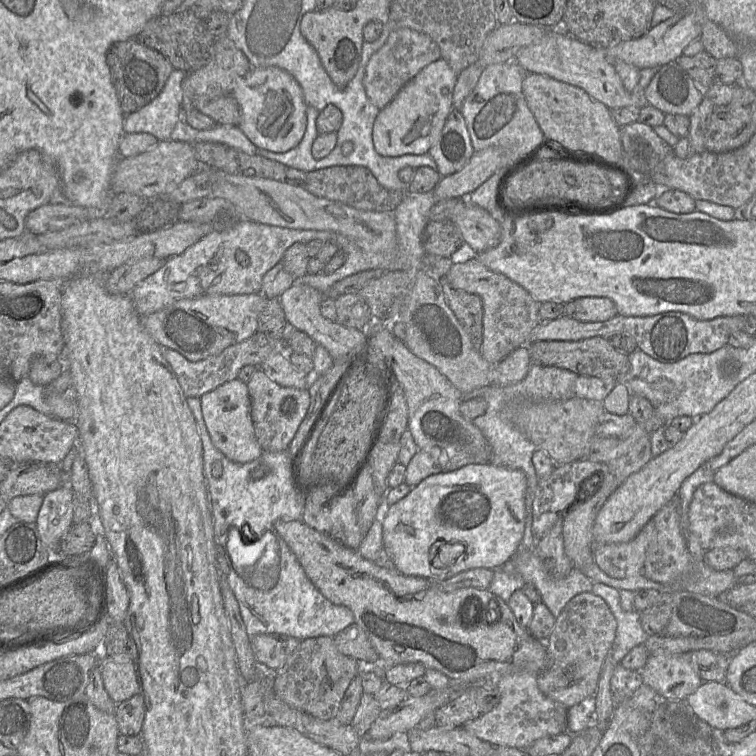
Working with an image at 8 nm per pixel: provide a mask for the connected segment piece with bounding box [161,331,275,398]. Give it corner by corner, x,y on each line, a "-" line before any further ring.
257,331
248,339
227,347
220,354
200,361
189,361
179,352
168,347
161,347
161,352
176,376
186,398
201,398
205,393
236,379
239,371
244,366
253,365
259,367
274,349
275,343
262,332

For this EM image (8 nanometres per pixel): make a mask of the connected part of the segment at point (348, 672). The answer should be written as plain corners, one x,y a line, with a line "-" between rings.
333,637
306,638
300,641
285,663
276,669
274,689
277,696
293,708
319,719
334,719
346,689
360,673
361,667
356,659
337,649

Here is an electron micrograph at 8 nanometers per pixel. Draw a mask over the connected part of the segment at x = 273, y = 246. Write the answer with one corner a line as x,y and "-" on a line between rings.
242,218
232,228
211,232
181,254
167,259
163,266
131,291
130,297
138,314
147,316
182,299
261,293
264,275
281,261
288,247
314,239
340,247
336,243
338,235
332,231
280,227

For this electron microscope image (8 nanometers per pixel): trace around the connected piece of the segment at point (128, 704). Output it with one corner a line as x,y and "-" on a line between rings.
142,693
135,694
115,707
119,732
128,736
139,736
142,731
146,707

